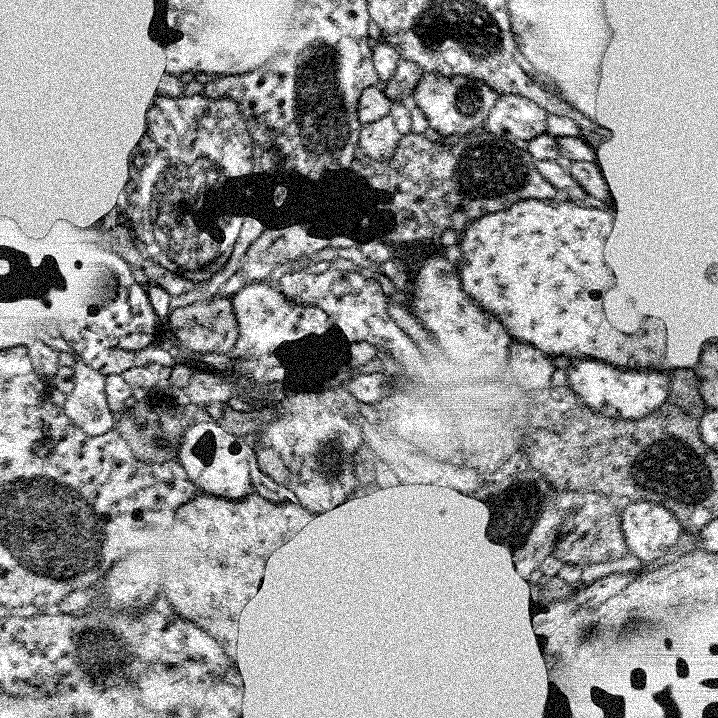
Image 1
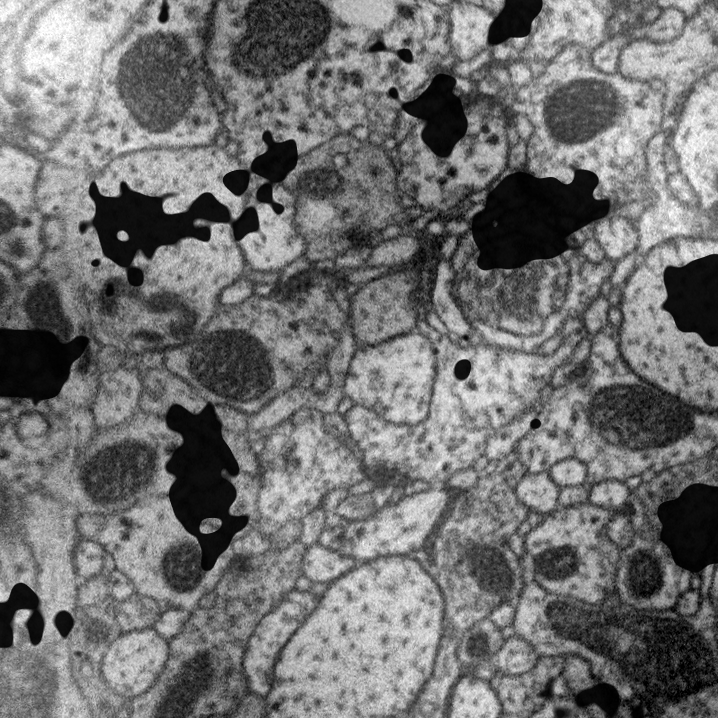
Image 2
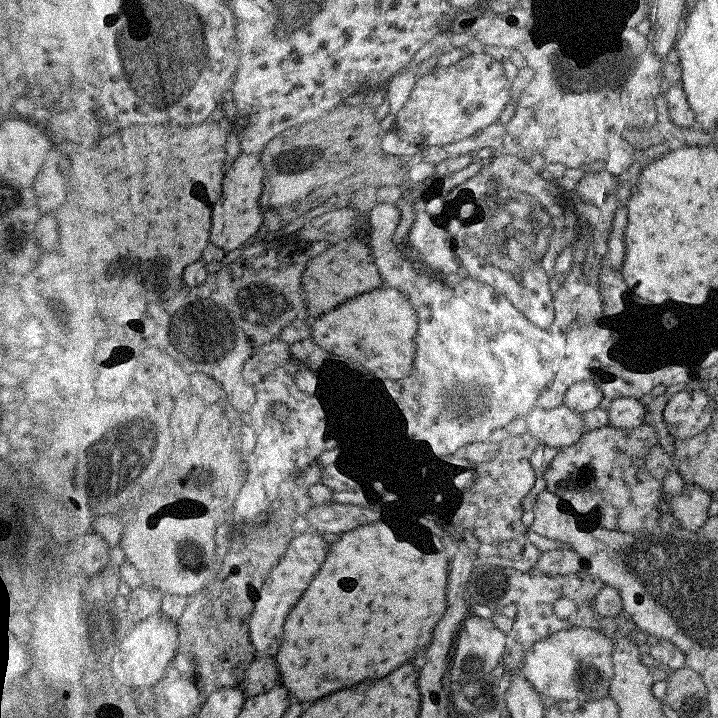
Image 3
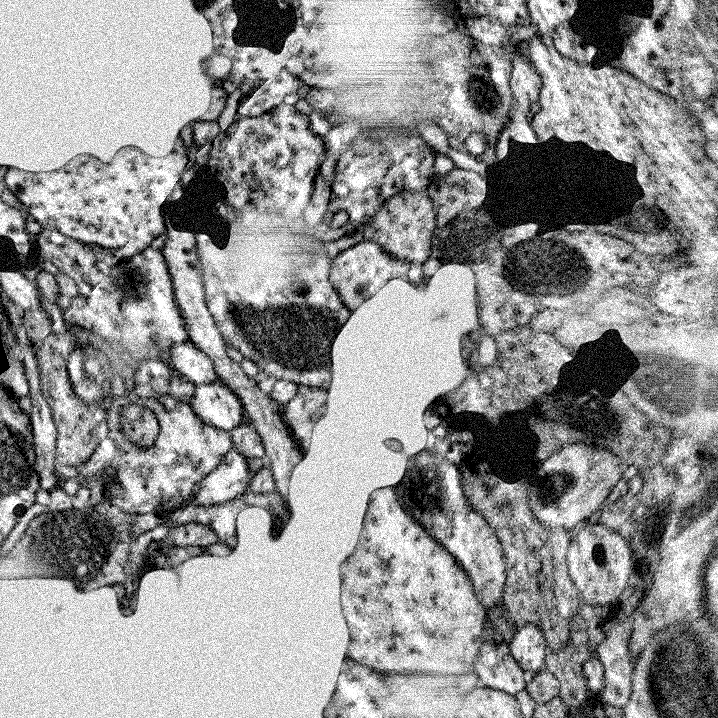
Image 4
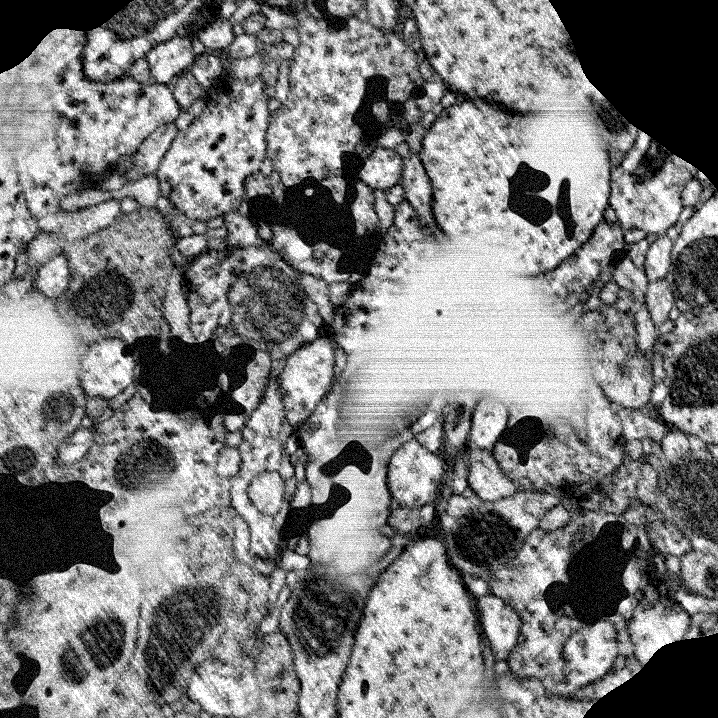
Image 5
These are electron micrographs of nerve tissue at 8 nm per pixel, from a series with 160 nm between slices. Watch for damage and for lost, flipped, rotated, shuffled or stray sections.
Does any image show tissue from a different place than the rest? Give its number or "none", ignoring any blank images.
none

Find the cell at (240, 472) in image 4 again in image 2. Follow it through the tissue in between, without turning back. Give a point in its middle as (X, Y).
(672, 662)

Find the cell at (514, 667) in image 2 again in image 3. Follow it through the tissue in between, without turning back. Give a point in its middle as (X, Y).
(562, 561)

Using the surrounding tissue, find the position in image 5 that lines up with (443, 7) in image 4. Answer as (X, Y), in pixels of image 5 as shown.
(119, 183)

